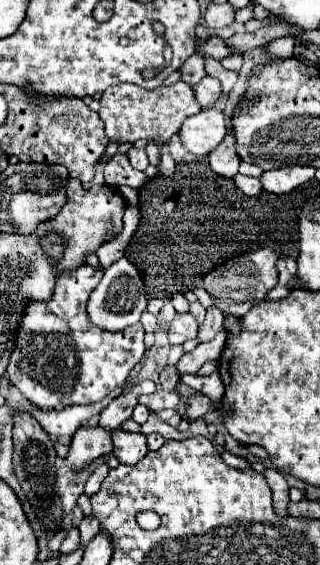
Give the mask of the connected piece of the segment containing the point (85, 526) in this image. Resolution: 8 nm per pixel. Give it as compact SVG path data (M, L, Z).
M86 516L82 522L80 522L80 536L82 536L82 544L88 546L88 542L98 534L100 530L100 522L94 518L94 516Z

